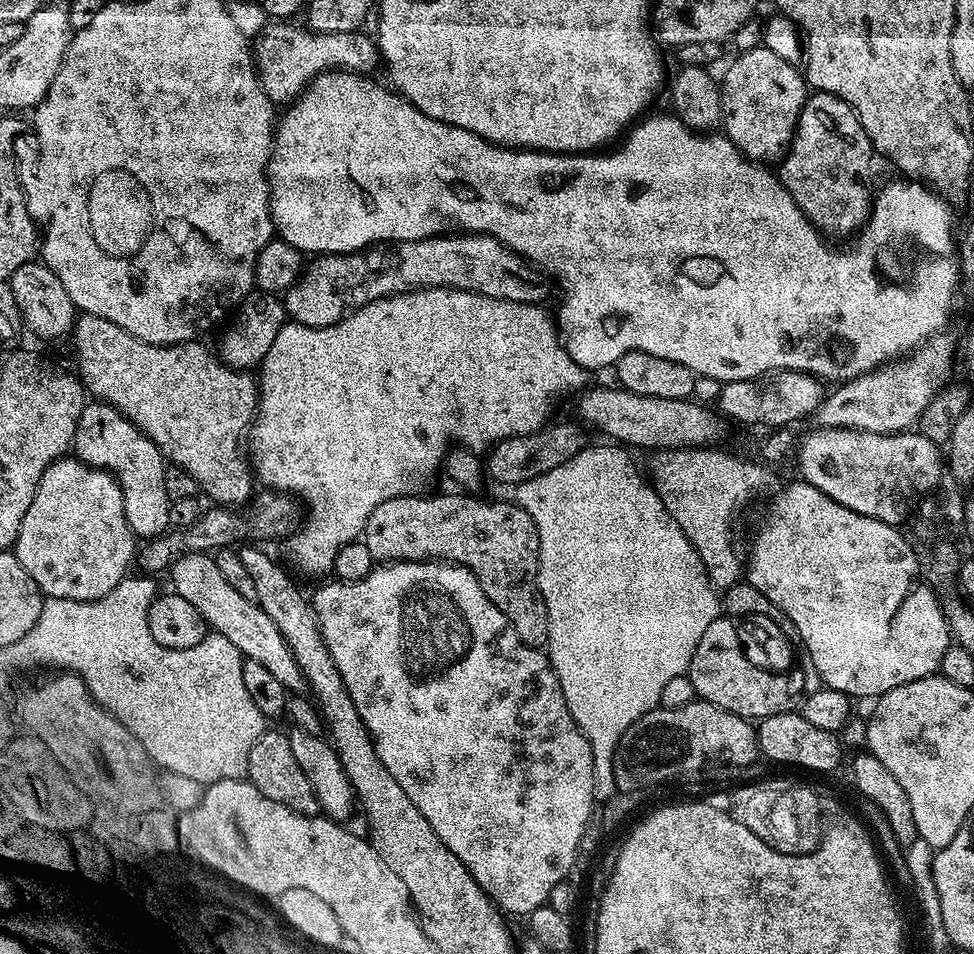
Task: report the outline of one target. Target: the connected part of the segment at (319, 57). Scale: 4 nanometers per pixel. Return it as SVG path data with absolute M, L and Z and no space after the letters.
M272 22L255 37L254 59L256 72L260 75L260 81L266 94L272 99L273 104L284 106L295 100L322 72L343 70L361 74L371 73L373 71L371 68L378 64L378 45L369 33L368 36L364 33L364 30L346 33L322 33L309 30L304 26L299 28L296 22Z

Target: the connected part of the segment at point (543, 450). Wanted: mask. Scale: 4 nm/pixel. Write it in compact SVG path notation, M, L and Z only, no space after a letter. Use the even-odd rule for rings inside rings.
M552 422L536 432L525 436L511 436L491 445L486 456L487 475L491 479L493 476L500 484L515 486L530 478L538 478L538 474L546 474L546 470L554 470L554 466L562 466L562 462L570 462L574 454L578 454L586 447L585 425L580 422L575 423L555 424Z

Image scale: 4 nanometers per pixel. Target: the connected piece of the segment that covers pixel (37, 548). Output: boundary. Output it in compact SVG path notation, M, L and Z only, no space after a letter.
M77 458L68 459L55 460L42 474L14 551L45 597L97 600L129 575L128 567L138 556L138 540L128 524L116 476Z

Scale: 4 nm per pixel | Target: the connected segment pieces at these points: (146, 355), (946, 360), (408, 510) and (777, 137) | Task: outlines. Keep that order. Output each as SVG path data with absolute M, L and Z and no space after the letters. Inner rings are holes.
M89 312L77 315L76 323L70 336L71 339L76 339L76 356L80 359L79 379L91 395L92 392L96 395L93 397L97 401L114 405L124 416L134 421L160 448L162 455L171 463L177 464L182 470L186 470L186 474L190 474L190 478L194 478L197 489L201 493L205 492L212 499L212 502L220 506L243 506L253 499L254 469L247 455L240 456L240 443L243 440L245 443L256 415L258 384L251 371L230 367L220 359L213 349L211 352L206 345L200 344L201 342L189 342L186 344L151 344L150 342L142 342L138 338L134 338L134 334L122 330L122 326L118 326L114 322L106 322L106 318L98 318Z
M944 335L930 336L907 353L906 358L897 358L881 368L833 387L836 389L825 395L815 412L815 423L826 428L852 428L855 432L886 436L915 429L933 396L945 387L944 379L952 368L952 340Z
M409 494L407 496L390 498L386 502L379 504L374 510L374 514L370 514L370 518L366 518L366 526L364 527L362 539L366 550L370 550L373 561L430 560L433 562L460 564L464 568L470 569L478 578L478 582L482 586L486 598L490 598L490 602L494 602L494 606L498 606L498 610L502 610L502 614L506 614L510 626L514 626L514 634L518 634L518 638L522 638L522 642L526 642L526 646L543 649L548 643L548 615L546 614L546 602L542 598L540 587L536 585L536 575L540 569L540 543L538 542L538 526L534 526L534 518L530 518L530 514L526 514L526 510L522 510L514 502L508 501L507 504L504 500L479 500L481 497L476 494L456 494L460 496L420 495L424 494Z
M766 47L755 48L749 52L741 52L735 57L736 61L724 72L724 80L719 81L720 86L720 124L723 135L739 152L752 160L761 162L779 161L788 151L792 143L792 135L796 132L796 123L804 101L810 95L810 89L797 65L786 62L774 54L774 50Z

